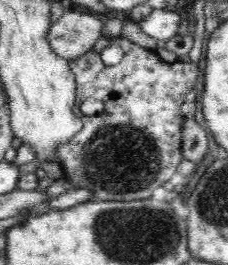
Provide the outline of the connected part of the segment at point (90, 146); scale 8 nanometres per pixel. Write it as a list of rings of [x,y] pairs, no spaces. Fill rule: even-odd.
[[[99,38],[98,44],[77,59],[69,59],[70,71],[76,80],[76,98],[74,113],[83,121],[83,128],[77,135],[73,135],[67,143],[55,147],[54,159],[63,169],[64,177],[75,188],[91,191],[93,199],[97,201],[129,201],[151,198],[153,192],[177,173],[183,156],[181,153],[182,129],[185,118],[181,113],[181,104],[185,101],[185,94],[195,88],[199,67],[182,59],[176,63],[168,63],[156,55],[156,51],[140,47],[139,43],[132,43],[127,38]],[[109,45],[122,48],[121,63],[109,67],[103,63],[101,53]],[[85,100],[95,100],[104,103],[105,110],[93,117],[84,116],[79,110]]]

